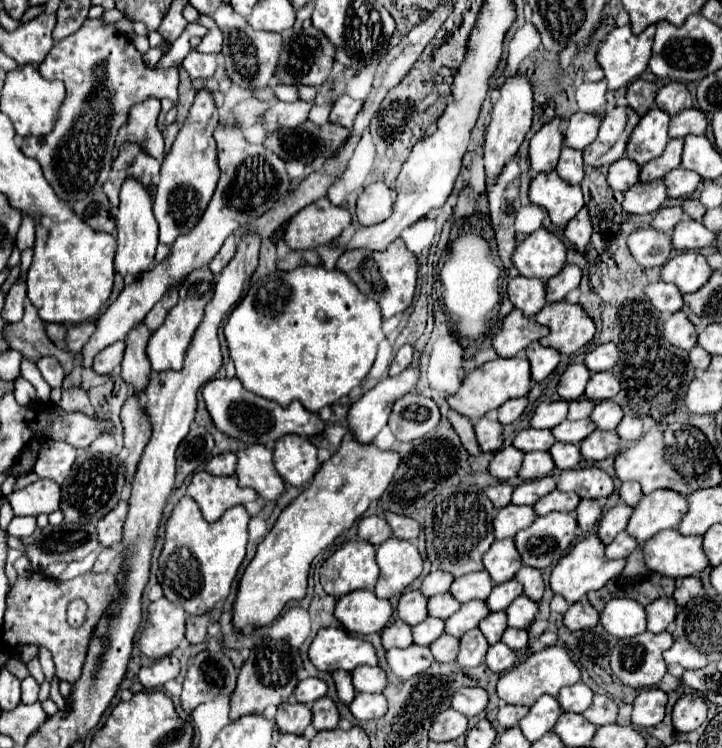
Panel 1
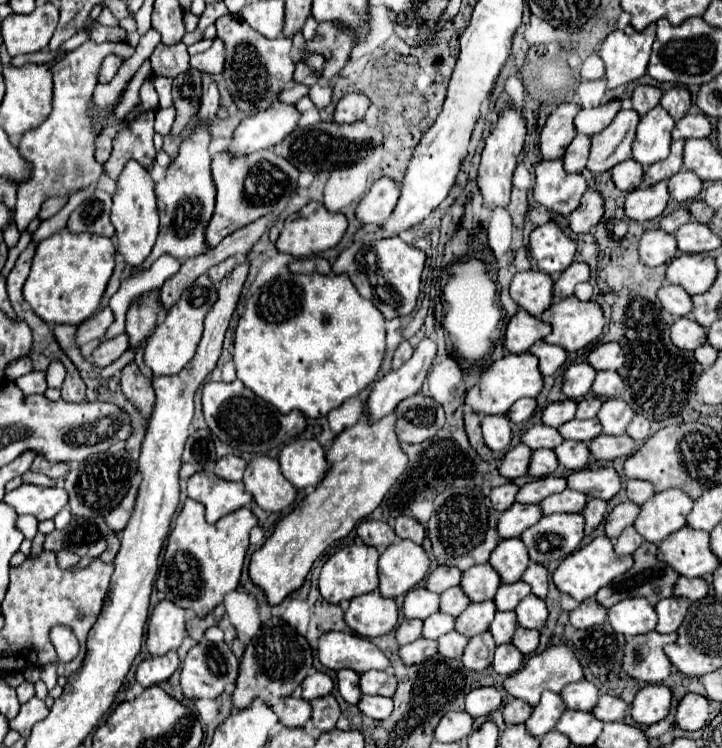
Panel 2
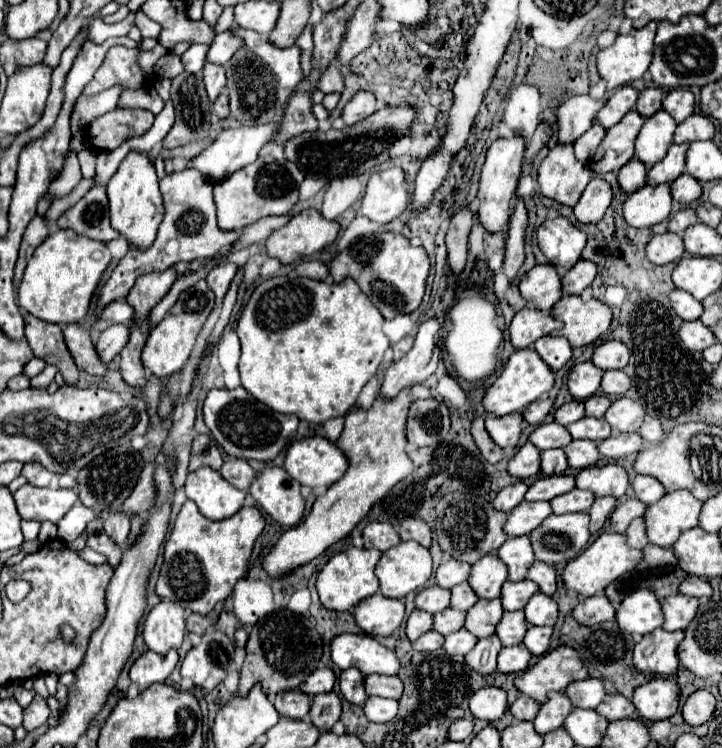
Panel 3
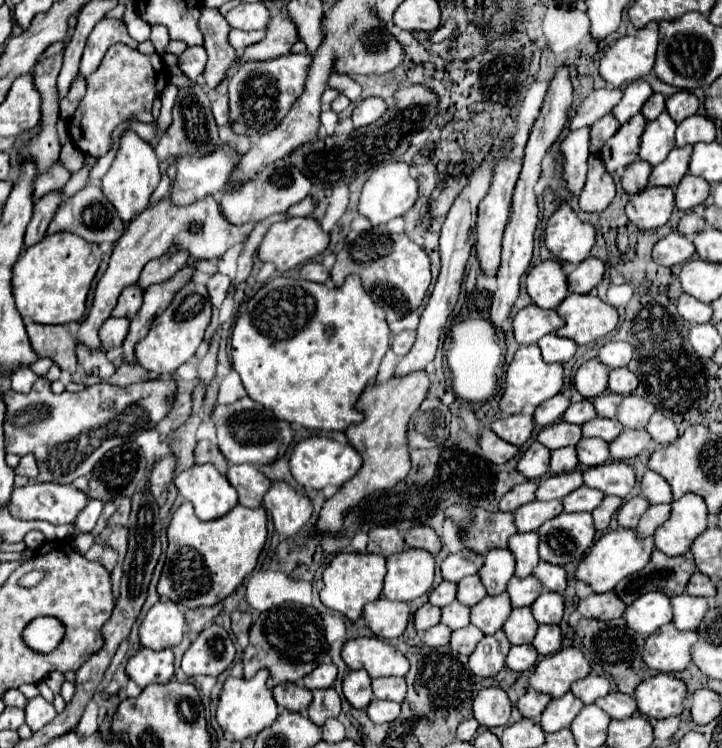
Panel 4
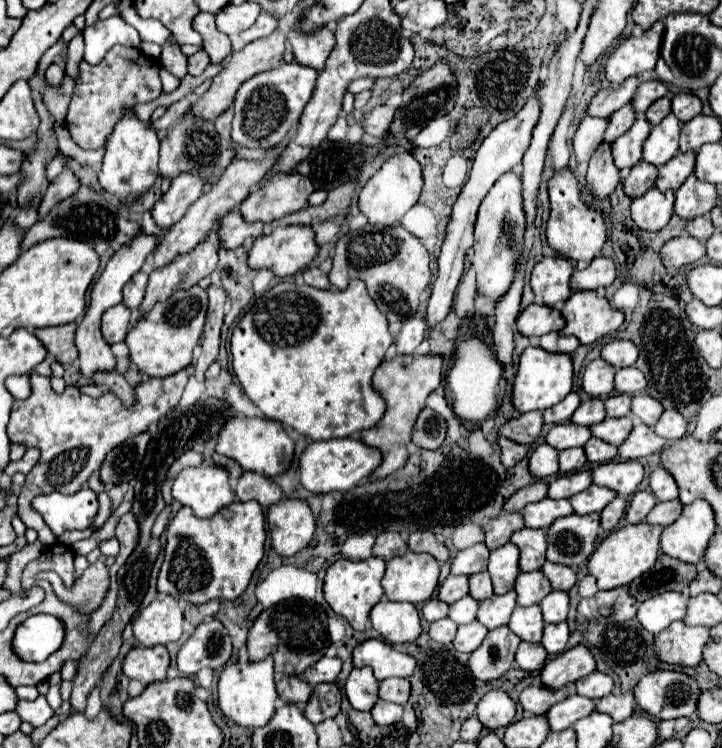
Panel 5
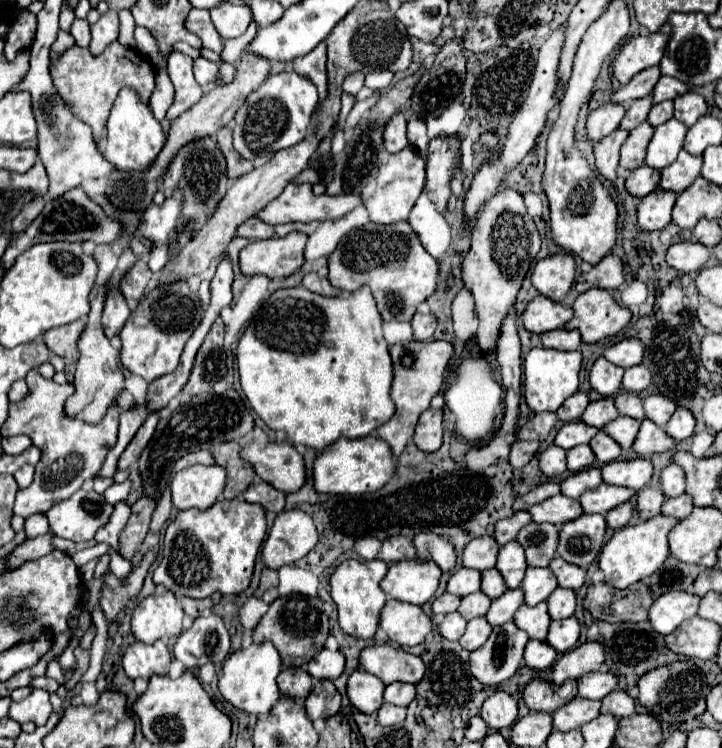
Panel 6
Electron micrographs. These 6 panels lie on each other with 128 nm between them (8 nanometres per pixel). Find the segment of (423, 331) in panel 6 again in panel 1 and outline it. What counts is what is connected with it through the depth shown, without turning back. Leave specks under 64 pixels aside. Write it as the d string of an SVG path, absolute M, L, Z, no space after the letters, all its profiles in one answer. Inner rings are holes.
M406 344L406 346L402 346L402 348L396 352L396 356L394 356L392 364L390 364L388 374L390 374L390 376L400 374L402 370L406 370L406 368L410 366L410 362L412 362L412 346Z

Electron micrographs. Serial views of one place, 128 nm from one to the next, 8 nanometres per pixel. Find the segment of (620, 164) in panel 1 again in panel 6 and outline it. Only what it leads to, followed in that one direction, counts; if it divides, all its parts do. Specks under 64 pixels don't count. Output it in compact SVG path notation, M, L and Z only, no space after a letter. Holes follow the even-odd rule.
M640 166L632 170L630 176L626 178L626 190L634 198L642 198L642 196L648 196L658 186L658 180L660 180L660 172L656 168Z

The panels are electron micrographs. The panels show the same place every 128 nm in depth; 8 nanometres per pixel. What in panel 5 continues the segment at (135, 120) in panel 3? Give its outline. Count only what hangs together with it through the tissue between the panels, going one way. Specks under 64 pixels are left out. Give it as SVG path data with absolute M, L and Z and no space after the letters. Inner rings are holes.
M114 46L108 50L104 60L96 66L82 62L80 64L80 82L74 86L74 96L66 116L66 128L72 134L72 140L84 150L102 148L106 136L112 132L116 120L122 118L124 110L132 108L138 102L152 102L162 94L160 84L160 64L144 56L138 48Z

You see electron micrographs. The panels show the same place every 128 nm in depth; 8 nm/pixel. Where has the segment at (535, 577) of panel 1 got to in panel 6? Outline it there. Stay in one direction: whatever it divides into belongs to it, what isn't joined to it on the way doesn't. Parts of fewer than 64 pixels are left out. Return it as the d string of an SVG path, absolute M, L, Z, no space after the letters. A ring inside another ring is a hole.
M554 558L548 568L554 572L556 580L558 580L558 586L560 588L570 588L570 590L578 590L582 584L584 584L584 578L586 578L586 572L582 568L576 568L560 558Z

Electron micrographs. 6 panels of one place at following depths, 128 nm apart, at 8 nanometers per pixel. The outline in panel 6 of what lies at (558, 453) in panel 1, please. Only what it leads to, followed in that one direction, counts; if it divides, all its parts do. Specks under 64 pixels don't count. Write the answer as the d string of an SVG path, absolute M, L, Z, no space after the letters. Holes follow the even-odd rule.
M602 430L590 440L590 448L596 454L596 460L602 464L612 462L620 456L620 446L610 436L606 436Z

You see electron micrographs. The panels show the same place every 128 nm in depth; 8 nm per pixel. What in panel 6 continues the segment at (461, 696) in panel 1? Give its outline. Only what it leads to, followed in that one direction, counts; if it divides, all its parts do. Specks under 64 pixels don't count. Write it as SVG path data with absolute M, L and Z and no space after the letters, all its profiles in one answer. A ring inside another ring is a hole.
M498 690L484 702L480 716L492 730L512 726L518 716L518 702L510 694Z

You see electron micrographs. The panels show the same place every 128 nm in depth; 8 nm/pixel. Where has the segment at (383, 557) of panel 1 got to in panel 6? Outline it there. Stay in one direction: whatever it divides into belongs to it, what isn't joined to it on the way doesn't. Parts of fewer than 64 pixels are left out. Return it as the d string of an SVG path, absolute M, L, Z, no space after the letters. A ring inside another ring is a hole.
M400 560L390 564L380 588L394 600L422 606L436 594L440 574L432 560Z

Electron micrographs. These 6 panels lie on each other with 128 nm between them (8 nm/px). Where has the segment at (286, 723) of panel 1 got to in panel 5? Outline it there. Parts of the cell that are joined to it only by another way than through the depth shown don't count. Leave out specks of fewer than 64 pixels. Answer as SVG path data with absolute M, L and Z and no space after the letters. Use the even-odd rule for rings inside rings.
M282 676L276 684L278 698L288 704L296 704L300 708L306 706L312 694L312 686L302 676Z

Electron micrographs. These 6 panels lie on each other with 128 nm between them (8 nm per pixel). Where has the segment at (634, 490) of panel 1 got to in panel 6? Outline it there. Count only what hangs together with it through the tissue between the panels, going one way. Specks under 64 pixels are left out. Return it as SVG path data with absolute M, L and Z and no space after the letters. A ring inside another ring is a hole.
M676 464L666 466L660 474L660 486L666 498L676 498L684 494L684 472Z

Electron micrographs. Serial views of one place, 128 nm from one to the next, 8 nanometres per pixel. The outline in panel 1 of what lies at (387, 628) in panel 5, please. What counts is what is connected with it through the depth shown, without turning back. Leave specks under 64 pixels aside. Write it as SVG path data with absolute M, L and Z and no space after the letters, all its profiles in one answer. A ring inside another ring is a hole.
M356 590L344 594L334 608L334 616L352 634L372 634L386 628L392 606L380 600L372 590Z

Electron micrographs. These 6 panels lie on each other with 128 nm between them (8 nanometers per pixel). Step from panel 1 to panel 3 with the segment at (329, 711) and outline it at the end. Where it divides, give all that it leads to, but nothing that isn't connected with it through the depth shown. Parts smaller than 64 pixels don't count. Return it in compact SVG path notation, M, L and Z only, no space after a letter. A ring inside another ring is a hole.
M334 692L328 694L316 694L312 708L310 708L310 722L318 728L318 732L330 732L330 728L340 718L342 704L340 698Z

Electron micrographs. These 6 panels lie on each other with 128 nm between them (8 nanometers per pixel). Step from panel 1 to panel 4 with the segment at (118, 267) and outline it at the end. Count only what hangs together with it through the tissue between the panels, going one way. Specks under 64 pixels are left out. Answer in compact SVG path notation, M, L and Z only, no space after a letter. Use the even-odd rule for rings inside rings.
M126 132L120 140L120 148L116 154L116 160L112 162L110 170L102 178L102 192L108 198L108 202L114 204L118 216L124 220L124 224L130 224L136 214L148 208L150 196L156 190L160 182L160 170L158 170L158 158L148 142L144 142L134 132Z

